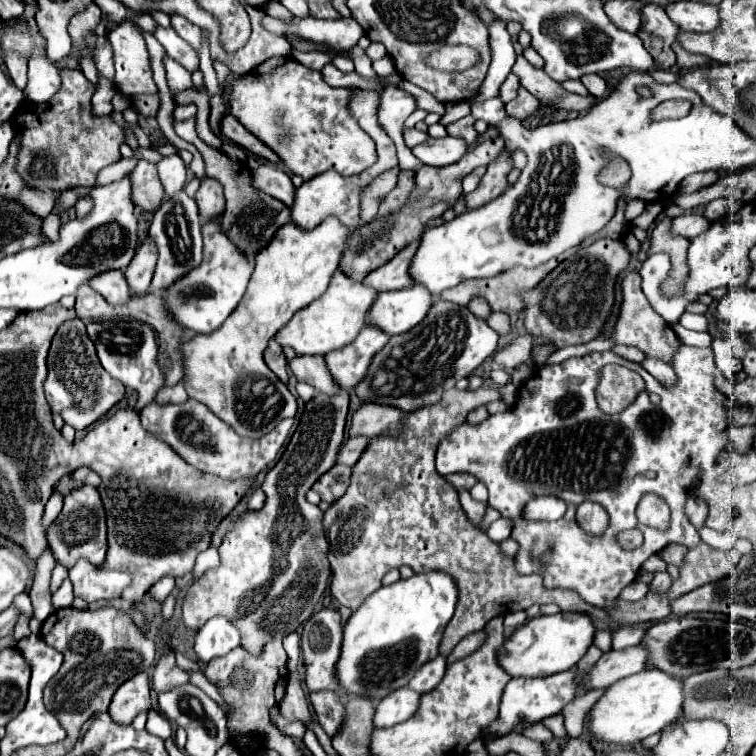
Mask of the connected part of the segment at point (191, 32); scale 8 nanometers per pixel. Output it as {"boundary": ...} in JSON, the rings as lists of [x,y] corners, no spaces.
{"boundary":[[[171,14],[171,26],[173,26],[173,30],[175,30],[181,38],[185,38],[195,50],[199,48],[199,44],[201,44],[201,30],[199,30],[195,24],[191,24],[189,20],[185,20],[185,18],[179,16],[179,14]]]}

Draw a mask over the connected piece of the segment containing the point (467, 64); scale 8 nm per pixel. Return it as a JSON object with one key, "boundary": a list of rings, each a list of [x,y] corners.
{"boundary":[[[449,48],[435,52],[429,62],[437,70],[467,70],[479,61],[479,54],[471,48]]]}

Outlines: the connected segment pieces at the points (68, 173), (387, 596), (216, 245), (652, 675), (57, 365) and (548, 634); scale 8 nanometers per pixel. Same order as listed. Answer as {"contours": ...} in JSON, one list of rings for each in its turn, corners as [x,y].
{"contours":[[[[61,70],[63,86],[53,98],[53,106],[33,106],[29,102],[19,110],[33,114],[39,122],[19,122],[23,132],[21,152],[17,156],[17,172],[25,184],[41,190],[69,190],[77,186],[95,186],[97,172],[121,158],[119,146],[127,142],[125,132],[109,118],[95,118],[91,114],[91,96],[95,86],[81,70]]],[[[433,570],[413,574],[391,586],[381,586],[351,614],[343,630],[339,680],[357,696],[385,698],[389,692],[407,686],[413,672],[439,652],[443,632],[453,618],[459,586],[451,574]]],[[[217,220],[203,222],[201,230],[205,244],[201,268],[195,268],[191,276],[185,276],[185,280],[181,280],[181,284],[169,288],[169,292],[165,292],[165,300],[169,304],[171,314],[185,328],[197,334],[209,334],[227,320],[227,316],[235,310],[235,306],[243,298],[249,276],[253,272],[253,264],[245,256],[241,256],[241,252],[237,252],[233,244],[229,244],[229,238],[221,234]]],[[[657,668],[619,680],[617,684],[611,684],[603,698],[591,708],[591,724],[587,726],[587,732],[615,746],[637,744],[647,736],[661,732],[661,728],[673,724],[681,716],[685,702],[683,686],[685,678],[675,678]]],[[[79,318],[67,320],[59,326],[59,332],[53,338],[47,356],[47,368],[49,368],[49,376],[45,380],[45,398],[51,410],[59,412],[65,424],[71,424],[75,430],[83,430],[91,426],[125,394],[125,386],[113,380],[99,364],[95,346],[87,336],[85,324]]],[[[559,612],[555,616],[537,616],[505,640],[501,648],[501,666],[511,676],[549,676],[571,670],[593,644],[595,632],[597,628],[587,614]]]]}

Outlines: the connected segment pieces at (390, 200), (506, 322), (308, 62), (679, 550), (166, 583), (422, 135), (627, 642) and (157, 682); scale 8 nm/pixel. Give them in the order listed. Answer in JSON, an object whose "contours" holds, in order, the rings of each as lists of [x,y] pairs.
{"contours":[[[[401,172],[395,190],[391,190],[387,194],[385,202],[379,206],[379,216],[387,216],[387,214],[393,214],[393,212],[399,212],[405,206],[405,202],[409,200],[413,188],[415,188],[415,172]]],[[[491,312],[487,324],[493,328],[499,335],[505,335],[510,333],[510,318],[506,314],[500,314],[501,312]]],[[[293,50],[291,52],[291,56],[293,58],[297,58],[303,66],[309,66],[309,68],[313,68],[313,70],[323,70],[327,64],[331,64],[331,56],[327,56],[327,54],[321,54],[321,52],[297,52],[297,50]]],[[[669,544],[661,550],[661,558],[667,564],[677,564],[677,566],[683,566],[683,556],[685,554],[687,554],[687,548],[681,546],[681,544]]],[[[165,576],[165,578],[161,578],[161,580],[151,588],[151,596],[153,596],[155,600],[163,602],[163,600],[173,592],[173,588],[175,588],[175,578],[173,578],[173,576]]],[[[411,128],[411,130],[405,130],[405,132],[403,132],[403,138],[405,138],[405,144],[407,144],[409,148],[413,148],[413,146],[417,146],[417,144],[425,142],[425,140],[429,138],[429,134],[427,134],[427,132],[419,132],[419,130]]],[[[621,626],[619,630],[613,632],[613,648],[623,650],[629,646],[637,646],[637,644],[641,644],[645,632],[647,630],[641,626]]],[[[173,652],[163,654],[153,672],[153,690],[157,694],[161,694],[161,692],[169,692],[177,686],[183,686],[187,682],[189,682],[189,674],[183,672],[181,668],[177,668]]]]}

